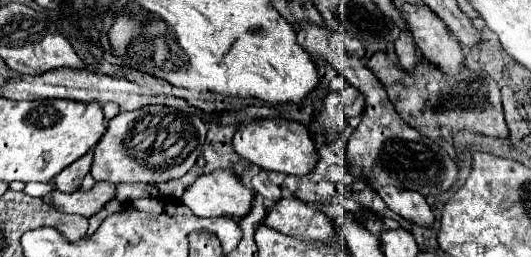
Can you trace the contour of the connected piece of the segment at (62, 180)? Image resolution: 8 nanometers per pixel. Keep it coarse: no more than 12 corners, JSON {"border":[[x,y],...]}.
{"border":[[93,152],[73,162],[53,180],[61,192],[81,188],[83,176],[91,168]]}

